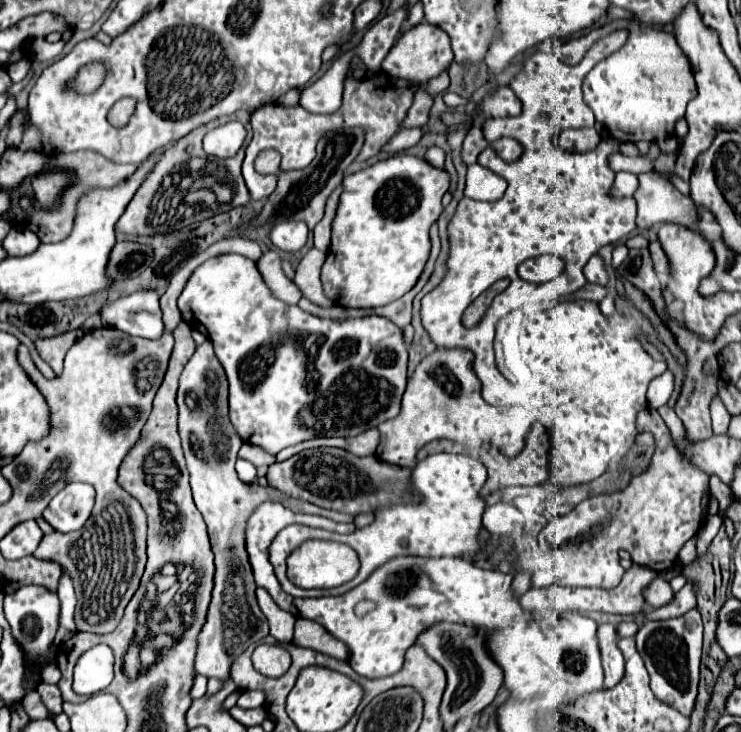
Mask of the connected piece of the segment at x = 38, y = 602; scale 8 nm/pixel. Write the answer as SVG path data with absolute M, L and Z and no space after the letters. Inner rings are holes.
M38 585L20 587L4 597L4 615L6 621L10 623L16 643L20 645L20 649L28 659L28 665L42 669L46 663L50 663L50 649L54 635L58 631L58 615L60 615L60 601L56 593Z

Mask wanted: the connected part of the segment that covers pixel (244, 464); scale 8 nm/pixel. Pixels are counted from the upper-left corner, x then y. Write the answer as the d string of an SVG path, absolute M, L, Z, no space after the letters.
M244 459L236 461L236 473L238 473L240 481L244 481L244 483L252 483L256 479L256 467Z

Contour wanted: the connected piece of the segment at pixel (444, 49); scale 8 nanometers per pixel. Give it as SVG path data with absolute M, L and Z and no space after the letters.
M424 23L422 27L410 27L396 39L396 45L388 51L388 57L384 57L382 69L394 77L402 77L410 81L428 81L430 77L436 77L444 69L448 69L452 59L454 53L448 35L440 27Z

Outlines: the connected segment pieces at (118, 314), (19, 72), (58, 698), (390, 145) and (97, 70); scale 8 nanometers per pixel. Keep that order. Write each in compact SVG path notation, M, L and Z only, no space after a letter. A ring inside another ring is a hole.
M134 291L116 301L104 303L100 317L104 325L122 329L128 335L158 339L162 335L162 311L156 291Z
M20 59L18 63L12 63L10 67L8 67L8 75L10 75L10 79L14 81L14 83L18 83L18 81L22 81L24 77L26 77L26 73L28 73L28 69L30 69L30 59Z
M40 683L38 685L38 693L40 693L44 705L48 707L48 711L52 711L52 713L60 713L62 711L62 695L60 695L60 689L56 685Z
M404 129L400 133L396 133L396 137L392 137L380 151L382 153L398 153L398 151L404 151L412 145L416 145L422 137L422 129Z
M92 63L80 69L78 77L72 81L72 87L80 93L94 93L100 87L102 79L104 79L102 63Z

